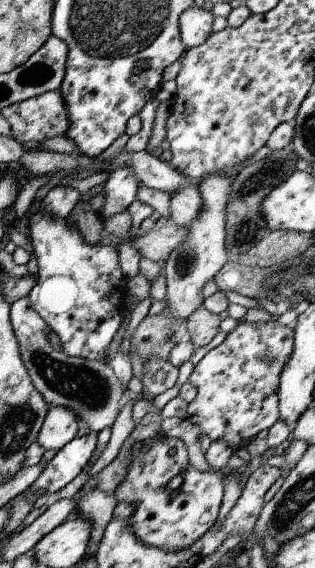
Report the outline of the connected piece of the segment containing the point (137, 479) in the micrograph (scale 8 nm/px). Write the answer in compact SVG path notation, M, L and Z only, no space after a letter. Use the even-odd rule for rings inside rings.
M158 437L150 440L136 442L132 446L126 478L118 484L116 488L116 500L118 503L128 502L134 504L132 518L132 532L134 536L144 542L146 546L160 546L166 552L176 552L189 548L194 542L198 542L210 528L217 522L219 511L224 497L224 476L225 471L200 472L194 466L191 466L188 460L187 447L182 440L178 438L164 438L158 440ZM182 474L182 486L178 489L168 488L168 482Z

